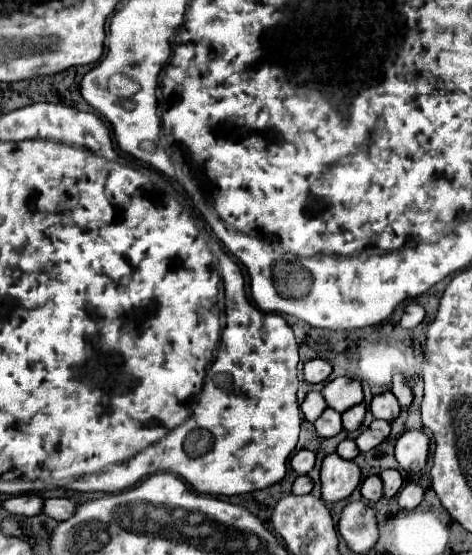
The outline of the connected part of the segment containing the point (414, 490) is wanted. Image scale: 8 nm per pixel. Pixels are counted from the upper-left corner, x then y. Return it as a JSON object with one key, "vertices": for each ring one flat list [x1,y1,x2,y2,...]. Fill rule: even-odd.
{"vertices":[[409,481,401,489,401,493,397,495,397,501,399,501,399,505,403,509,415,509,421,503,421,499,423,499,423,487,419,483,415,483,415,481]]}

